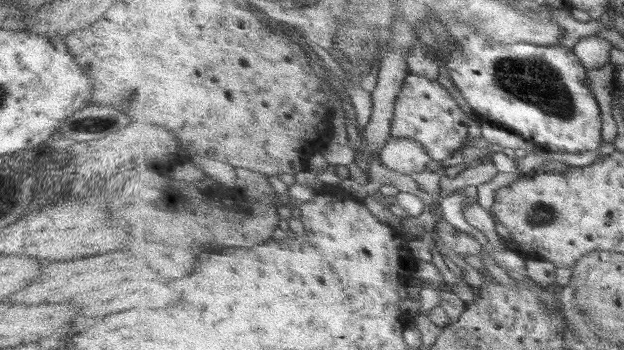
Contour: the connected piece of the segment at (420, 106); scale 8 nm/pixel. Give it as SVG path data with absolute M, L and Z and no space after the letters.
M411 74L396 100L395 120L392 124L393 137L411 138L424 143L428 153L436 160L448 160L462 150L462 143L469 138L470 118L440 82L429 80L418 74Z

